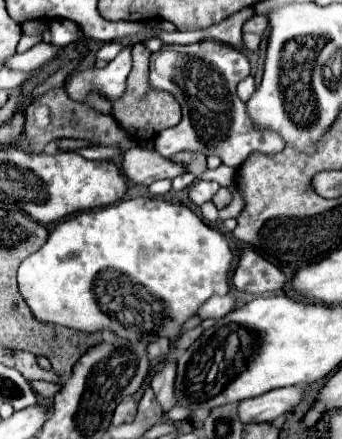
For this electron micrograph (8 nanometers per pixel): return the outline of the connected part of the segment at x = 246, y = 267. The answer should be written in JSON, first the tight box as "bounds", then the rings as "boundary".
{"bounds":[232,249,288,295],"boundary":[[[252,249],[242,251],[240,263],[232,277],[232,283],[238,291],[246,291],[254,295],[278,291],[286,285],[286,281],[288,277],[282,273],[280,267],[272,265]]]}

